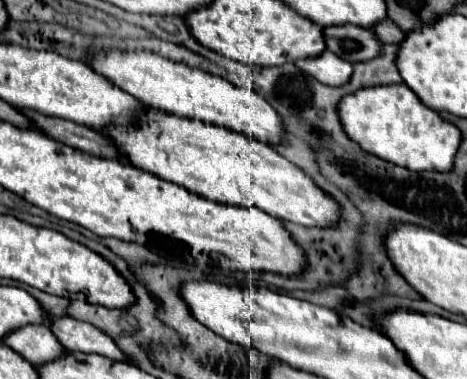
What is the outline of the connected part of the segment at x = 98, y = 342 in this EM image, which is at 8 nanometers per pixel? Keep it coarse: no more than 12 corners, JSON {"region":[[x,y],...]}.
{"region":[[63,316],[51,330],[69,352],[129,356],[93,324]]}

